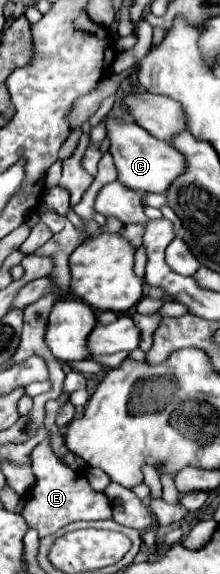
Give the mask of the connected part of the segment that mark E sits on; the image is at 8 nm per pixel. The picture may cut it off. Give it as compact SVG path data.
M44 439L40 445L36 445L34 451L30 453L30 459L32 459L36 483L30 489L30 493L24 497L26 501L22 507L22 517L26 519L28 527L40 533L40 537L52 535L60 527L74 523L74 521L98 521L98 519L112 517L112 507L108 503L108 497L104 493L92 491L86 477L74 475L70 467L58 461L50 447L50 439Z

